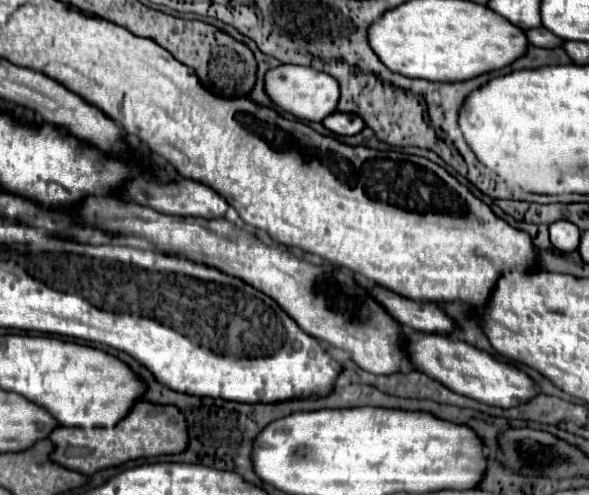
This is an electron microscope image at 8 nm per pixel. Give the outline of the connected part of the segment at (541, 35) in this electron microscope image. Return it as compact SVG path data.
M543 27L527 29L525 35L527 35L529 45L535 45L535 47L559 47L563 43L563 39L557 39L555 35L549 35L549 31L545 31Z

